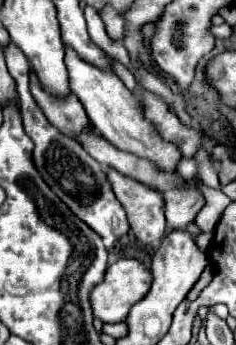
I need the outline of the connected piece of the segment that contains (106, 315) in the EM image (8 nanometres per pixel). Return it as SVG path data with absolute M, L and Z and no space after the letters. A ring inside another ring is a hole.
M119 258L117 262L113 262L107 272L105 272L105 278L101 284L97 284L91 292L91 308L93 308L93 314L97 318L101 318L103 322L123 322L131 310L131 306L135 302L139 302L151 288L151 282L153 282L153 276L151 276L151 270L135 260L135 258Z

